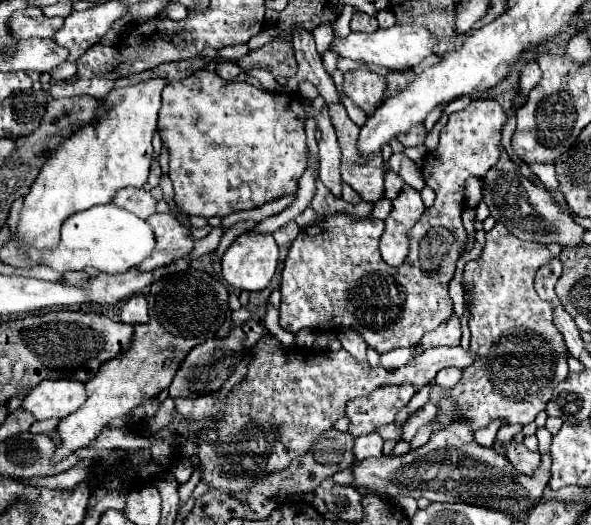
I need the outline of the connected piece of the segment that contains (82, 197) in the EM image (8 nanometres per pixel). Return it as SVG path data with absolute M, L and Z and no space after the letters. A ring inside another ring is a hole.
M157 77L137 85L115 87L103 99L107 113L81 127L77 135L71 135L61 147L57 147L41 167L39 177L23 201L17 235L25 245L37 249L55 247L61 223L69 215L93 205L109 203L113 195L127 185L143 187L147 183L153 157L151 139L157 125L157 111L161 107L161 91L167 83L169 81Z

